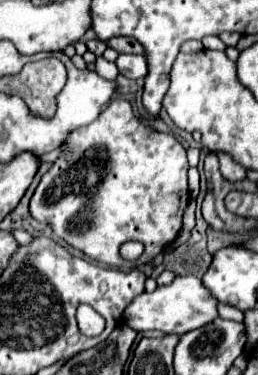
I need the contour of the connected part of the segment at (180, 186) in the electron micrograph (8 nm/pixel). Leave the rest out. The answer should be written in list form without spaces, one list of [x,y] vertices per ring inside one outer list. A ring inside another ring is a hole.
[[[112,100],[92,122],[80,130],[74,130],[68,136],[68,150],[54,162],[54,166],[42,176],[32,200],[30,214],[38,222],[46,222],[56,236],[66,240],[72,248],[82,250],[96,262],[116,266],[116,268],[132,268],[146,264],[156,258],[170,242],[174,242],[176,234],[182,228],[182,214],[188,206],[188,160],[186,148],[180,140],[176,140],[168,132],[158,132],[144,122],[140,122],[128,100]],[[120,168],[126,170],[126,192],[120,182]],[[126,240],[138,240],[144,244],[144,254],[136,262],[128,262],[120,256],[120,246]]]

